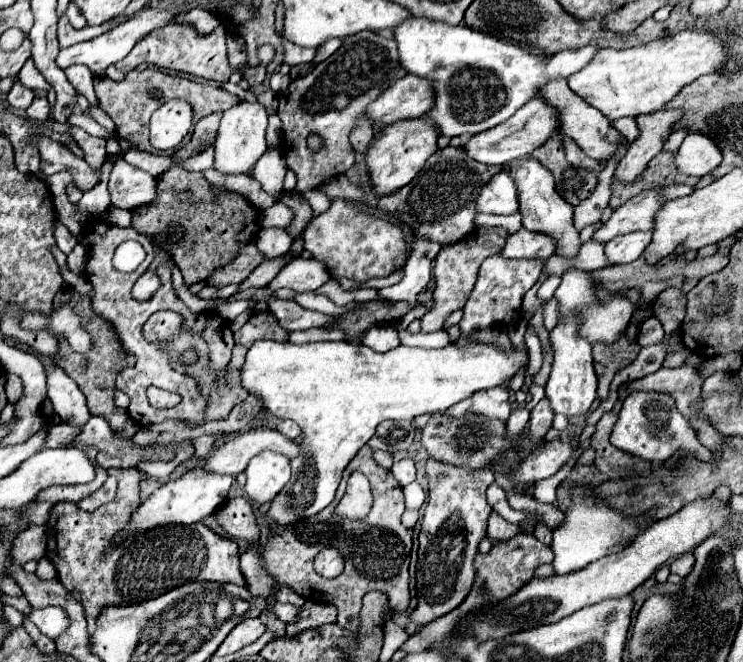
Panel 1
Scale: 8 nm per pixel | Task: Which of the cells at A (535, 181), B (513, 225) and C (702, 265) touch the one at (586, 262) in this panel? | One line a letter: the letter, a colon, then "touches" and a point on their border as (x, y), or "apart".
A: touches (577, 252)
B: apart
C: touches (598, 268)

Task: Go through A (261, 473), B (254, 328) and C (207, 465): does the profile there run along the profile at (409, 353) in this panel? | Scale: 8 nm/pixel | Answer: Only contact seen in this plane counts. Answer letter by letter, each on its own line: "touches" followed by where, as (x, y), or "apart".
A: touches (287, 481)
B: touches (269, 339)
C: touches (298, 452)

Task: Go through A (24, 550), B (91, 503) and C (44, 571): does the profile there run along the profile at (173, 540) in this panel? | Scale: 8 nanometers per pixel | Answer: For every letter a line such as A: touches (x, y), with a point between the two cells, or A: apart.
A: touches (46, 540)
B: touches (102, 504)
C: touches (53, 565)

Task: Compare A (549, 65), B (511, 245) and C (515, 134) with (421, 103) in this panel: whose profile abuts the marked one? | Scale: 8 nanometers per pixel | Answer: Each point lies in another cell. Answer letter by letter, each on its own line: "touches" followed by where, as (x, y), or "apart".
A: touches (431, 84)
B: apart
C: apart

